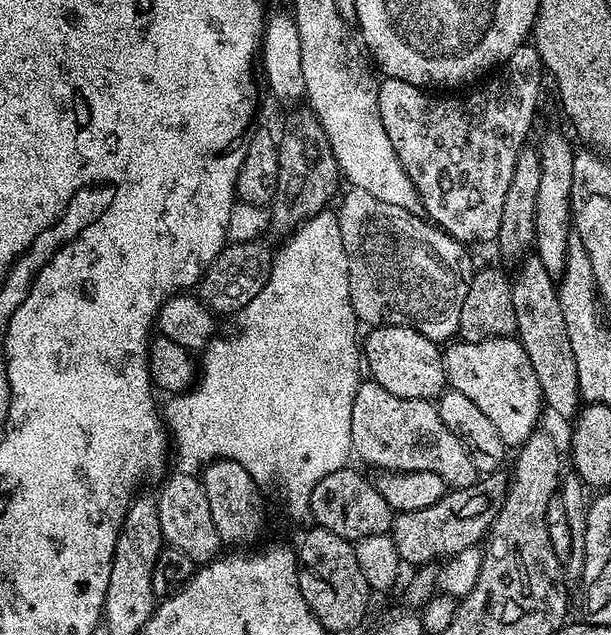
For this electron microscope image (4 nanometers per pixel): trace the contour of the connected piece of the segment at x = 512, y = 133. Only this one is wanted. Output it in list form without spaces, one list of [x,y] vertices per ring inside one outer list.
[[[524,42],[521,46],[517,46],[517,50],[513,50],[513,54],[509,54],[505,68],[506,70],[503,71],[508,70],[508,72],[500,71],[498,74],[495,74],[500,74],[500,76],[492,75],[490,79],[486,81],[488,84],[485,85],[484,88],[476,87],[474,90],[471,90],[476,90],[476,92],[471,92],[468,94],[468,96],[455,96],[459,94],[443,94],[447,96],[435,96],[439,94],[432,94],[430,91],[413,86],[409,82],[401,82],[400,80],[393,80],[390,78],[383,78],[379,80],[379,105],[381,106],[381,122],[385,122],[385,134],[389,134],[389,142],[393,142],[393,150],[397,150],[397,158],[400,162],[403,163],[403,168],[409,174],[409,178],[415,183],[415,189],[419,191],[419,199],[421,201],[422,207],[424,209],[428,208],[428,210],[431,211],[431,213],[429,213],[430,219],[434,221],[438,227],[442,228],[443,231],[448,232],[448,234],[452,236],[454,240],[461,240],[463,241],[464,245],[467,246],[472,246],[471,244],[479,244],[482,242],[482,240],[494,241],[499,235],[499,227],[501,226],[501,206],[505,206],[505,193],[509,191],[509,182],[513,182],[513,170],[517,166],[517,158],[519,157],[519,153],[523,151],[525,145],[528,143],[527,135],[530,134],[531,123],[533,123],[535,120],[535,107],[537,107],[539,104],[539,91],[541,91],[543,88],[543,76],[545,80],[543,59],[541,58],[541,54],[535,49],[534,43],[531,42]]]

